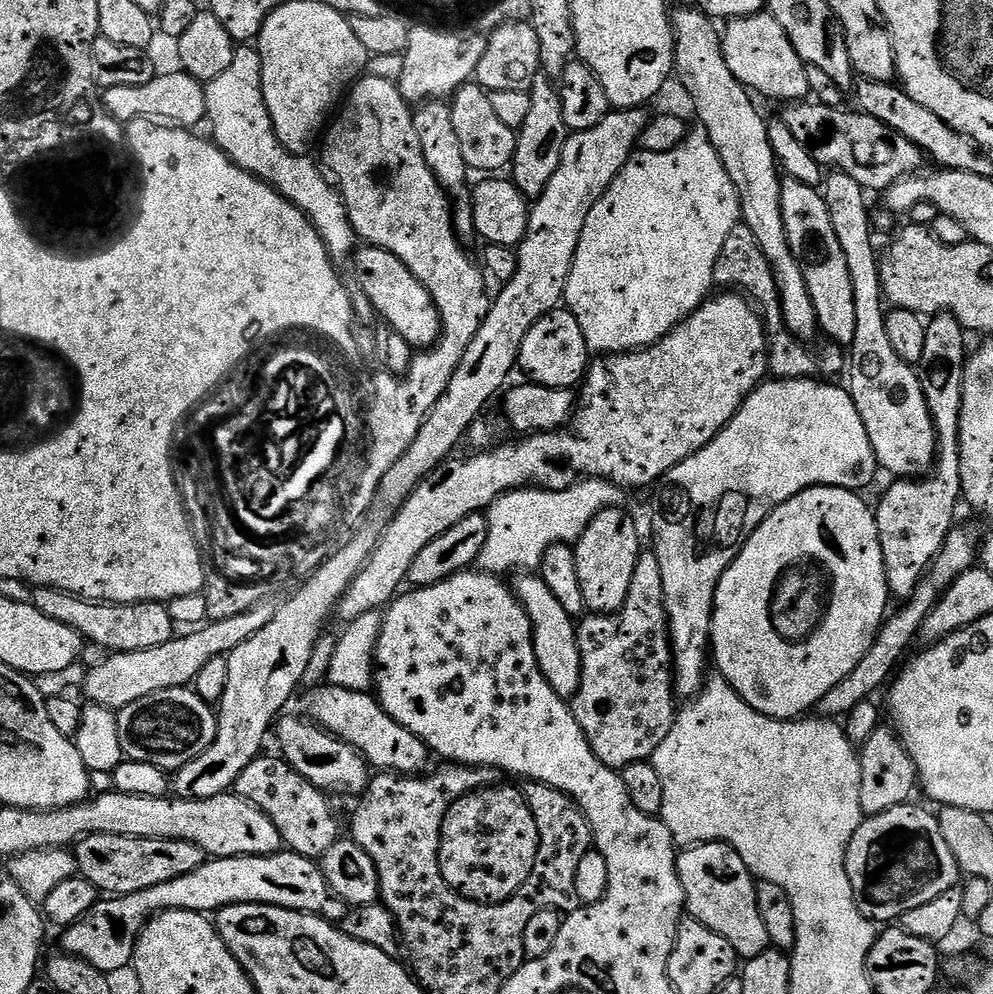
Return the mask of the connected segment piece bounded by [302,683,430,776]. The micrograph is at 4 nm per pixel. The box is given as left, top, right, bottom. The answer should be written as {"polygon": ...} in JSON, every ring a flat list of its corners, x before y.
{"polygon":[[329,683,307,689,303,694,303,715,320,729,355,748,373,769,401,776,419,776,429,771,430,753,426,745,410,734,406,726,394,722,375,695]]}

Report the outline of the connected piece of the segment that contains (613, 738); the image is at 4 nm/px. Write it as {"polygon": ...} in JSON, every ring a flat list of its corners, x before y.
{"polygon":[[641,551,634,566,634,578,630,578,624,607,611,614,585,615,579,621,576,637,580,651,580,685,570,701,570,707,578,726,582,726,589,746,607,768,623,770,639,760,651,761,654,750,662,746,662,738,670,734,678,715,672,643,662,590,662,566,658,566,655,551]]}

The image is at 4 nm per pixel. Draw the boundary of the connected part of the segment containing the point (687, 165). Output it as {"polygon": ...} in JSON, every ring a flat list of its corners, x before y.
{"polygon":[[702,130,689,131,683,142,674,150,665,152,637,151,622,166,622,170,614,178,614,182,598,198,598,202,590,210,586,218,586,226,582,226,582,234,578,238,578,250,574,254,574,266,570,270,570,278,566,282,563,303,569,312,578,318,578,326,582,326,582,338,586,338,586,346,592,354,619,354,621,352,634,352,641,348,648,348,658,343,661,338,682,323,691,312,695,312,705,300,709,299,714,288,712,271,714,262,718,262,718,254,722,254,722,245,734,230,736,224,741,223,740,203,738,194,734,190,734,182,730,182,730,174,726,174,726,166,722,166,722,158,714,150,708,140,708,135]]}

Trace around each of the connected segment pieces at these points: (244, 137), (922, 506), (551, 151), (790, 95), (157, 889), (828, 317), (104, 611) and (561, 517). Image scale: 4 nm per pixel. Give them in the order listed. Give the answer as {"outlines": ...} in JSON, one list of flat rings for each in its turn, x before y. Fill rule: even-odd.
{"outlines":[[[237,47,234,62,218,78,204,84,206,94,207,127,212,127,211,139,229,159,242,170,265,180,278,194,282,194,316,227,322,242,332,259,332,265,340,273,340,281,357,301,364,300,362,286,358,286,355,272,349,270,358,251,358,237,354,226,348,221,348,207,334,187,333,181,322,171,321,165,312,161,311,155,295,156,278,142,276,131,266,110,266,98,262,94,260,53,255,47]],[[937,315,926,324,926,343,922,349,922,358,918,365,918,375,922,394,926,398,926,406,930,410,930,418,936,431,936,462,931,472,923,478,900,478,884,492,880,505,875,505,876,521,878,522,878,542,882,542,882,558,886,566,888,591,897,601,908,600,914,594,918,582,925,572,936,562,936,556,942,550,946,538,952,533,956,520,956,503,962,500,962,458,960,457,960,414,962,410,962,378,964,377,964,336,966,329,953,316]],[[543,74,536,76,530,89,530,110,526,122,516,133,516,149,510,165,510,179,520,193,529,198,535,198,546,190,550,178,554,178,554,170,558,170,558,162,562,162,562,150,566,146,569,135,566,118,562,118,559,87]],[[767,11,756,16,729,20,725,28,728,29,723,29,722,43,726,66,730,66,730,74,734,74,734,78,738,78,738,82,745,88,757,97,765,96,768,100,783,102,800,102,809,95,806,82,808,65,802,58,798,58,798,50,790,46,786,30,782,30,782,26,778,26,778,22]],[[281,850,269,856,221,856,205,859,204,864,198,866,198,870,182,874,170,882,162,882,162,886,150,886,150,890,138,890,138,894,101,899,77,924,71,924,69,928,63,929,63,951,67,955,84,960,99,972,113,974,112,972,120,972,124,967,127,969,131,965,140,932,148,925,149,920,161,912,171,912,173,908,180,908,184,912,216,914,221,908,228,908,231,904,269,904,289,908,295,912,305,912,311,916,320,916,323,920,333,922,343,920,349,910,349,905,332,895,319,863,302,854]],[[785,179,780,185,782,222,786,224,786,238,790,242,790,250,802,270,802,278,806,278,806,290,810,290,810,302,814,302,816,323,819,331,829,336,836,346,850,346,854,342,854,326,858,323,854,315,854,285,850,282,850,266,846,266,846,254,842,254,842,245,834,234,834,226,830,223,830,210,826,210,823,195,813,185,803,184,797,180]],[[33,587,30,592,30,603,38,610,38,614,46,614,46,618,54,618,54,622,62,622,62,626,70,626,70,630,77,632,81,640,102,646,110,654,154,650,174,639,178,632,178,626,170,618,168,604,158,600,141,604,101,604,94,600,84,600,80,596,57,588]],[[580,478,569,483,566,490,561,492,549,492,546,488,529,486,527,488,515,488,513,492,502,494,486,510,488,518,488,548,501,548,508,552,504,564,508,568,520,568,516,570,539,569,546,550,555,544,572,544,586,530,588,523,596,517,599,512,607,508,617,507,621,503,621,489,609,480,598,480,595,478]]]}

